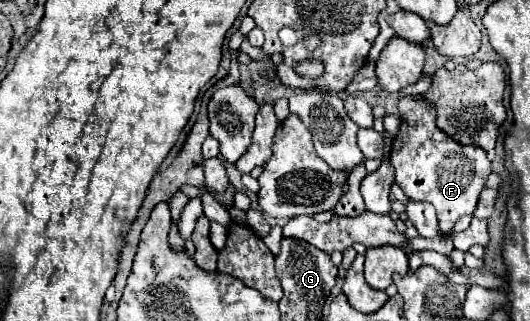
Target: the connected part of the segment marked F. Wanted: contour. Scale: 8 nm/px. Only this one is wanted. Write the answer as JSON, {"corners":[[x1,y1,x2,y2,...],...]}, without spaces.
{"corners":[[422,96,400,98,400,132,390,150,390,164,396,172,396,184,410,200,432,202,438,216,438,230,450,236,460,216,476,210,478,196,492,172,486,152,478,146,460,146,448,134,436,128,436,110]]}

